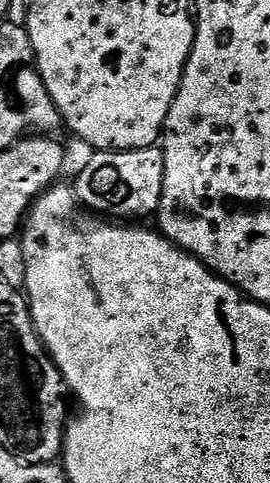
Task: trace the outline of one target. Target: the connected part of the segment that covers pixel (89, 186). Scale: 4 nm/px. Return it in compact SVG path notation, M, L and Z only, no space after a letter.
M159 145L141 150L105 150L91 155L84 171L74 181L74 193L81 203L96 206L104 202L104 210L112 220L144 220L157 213L162 200L162 180L166 176L166 160Z

